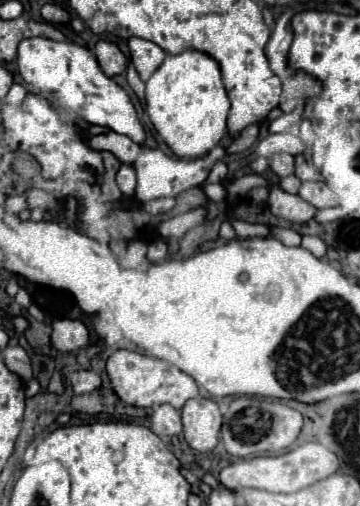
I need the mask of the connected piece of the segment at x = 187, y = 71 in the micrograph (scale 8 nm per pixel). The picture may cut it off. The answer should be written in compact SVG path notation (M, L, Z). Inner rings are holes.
M186 50L176 56L166 56L162 66L150 76L146 82L146 102L148 102L148 118L154 124L156 132L162 136L162 140L170 146L170 150L180 158L200 158L208 154L218 142L222 140L226 132L226 116L230 110L230 100L226 96L222 74L218 68L218 62L210 58L208 54Z

